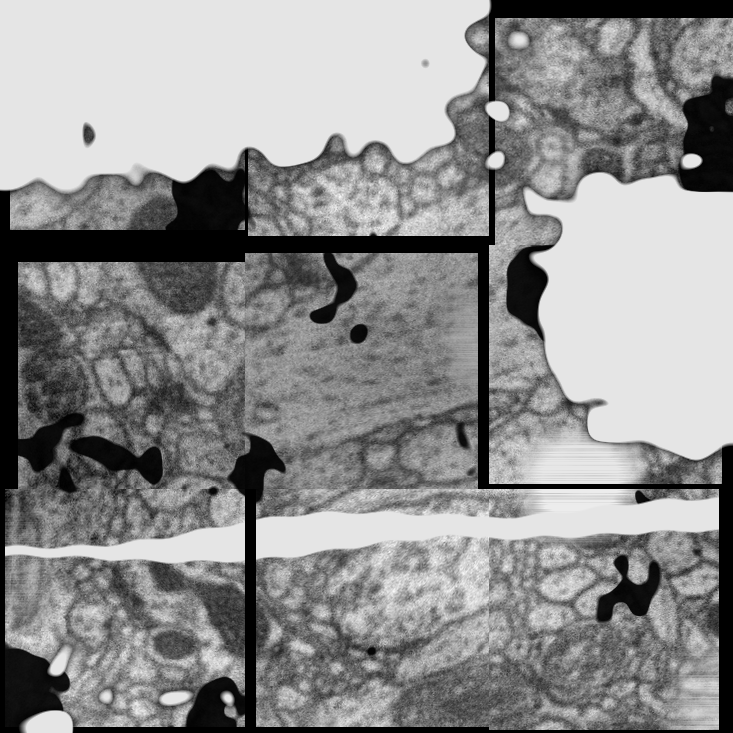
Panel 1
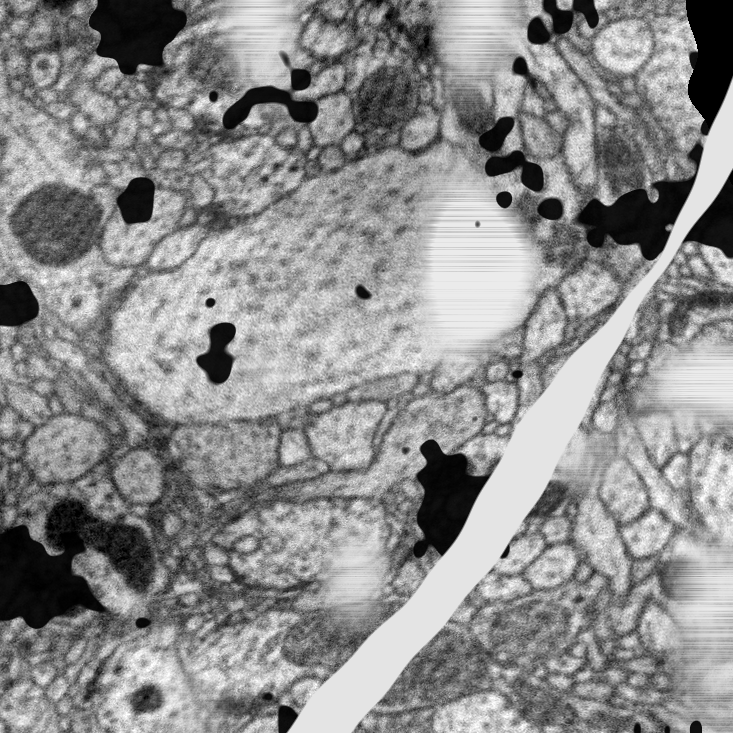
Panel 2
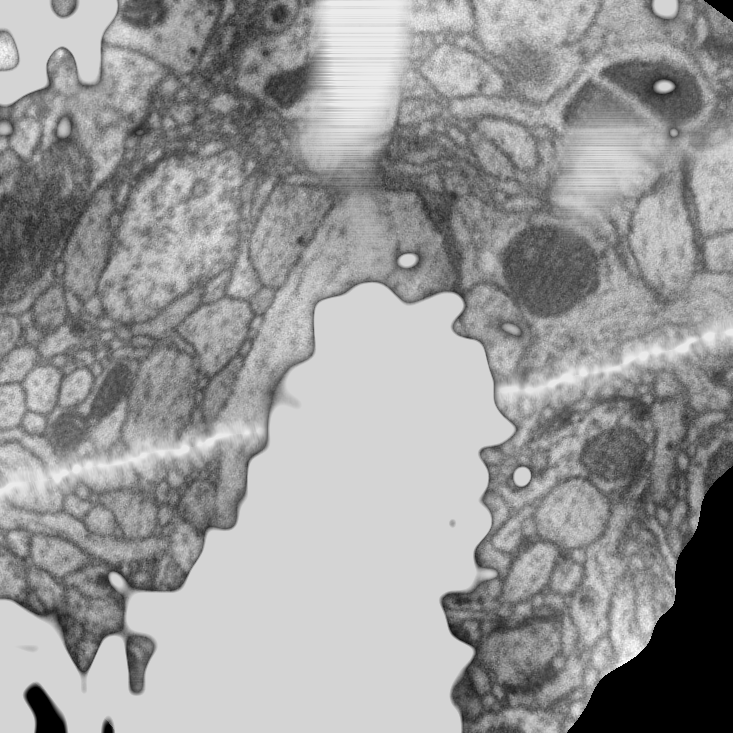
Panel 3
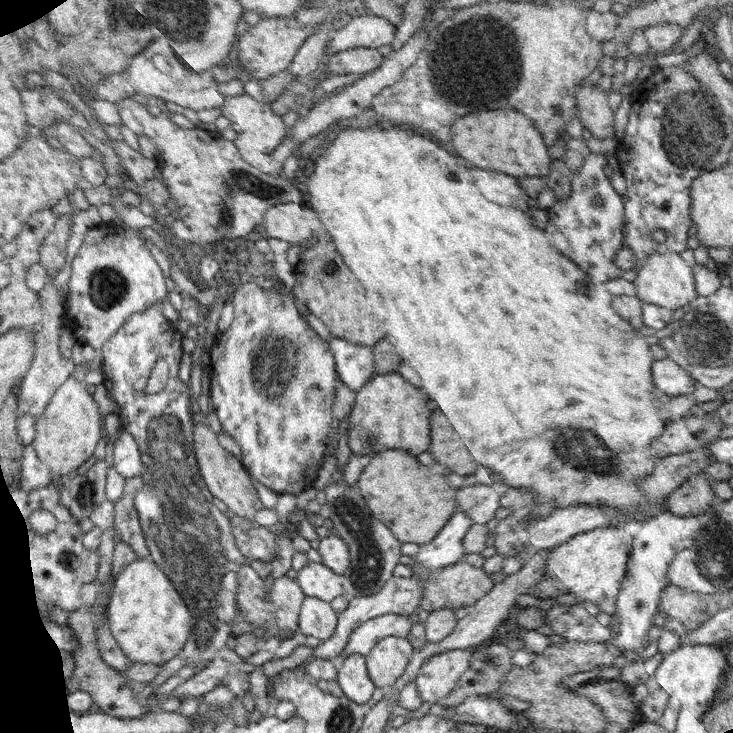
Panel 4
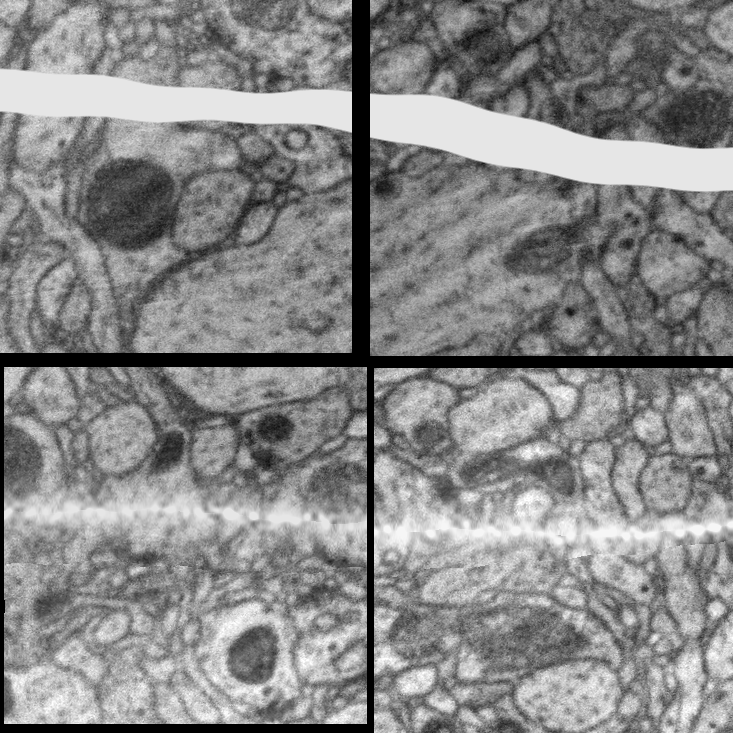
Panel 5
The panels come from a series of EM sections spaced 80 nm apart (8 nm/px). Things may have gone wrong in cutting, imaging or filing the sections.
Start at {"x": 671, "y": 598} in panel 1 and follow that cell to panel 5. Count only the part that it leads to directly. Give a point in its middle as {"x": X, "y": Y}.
{"x": 632, "y": 457}

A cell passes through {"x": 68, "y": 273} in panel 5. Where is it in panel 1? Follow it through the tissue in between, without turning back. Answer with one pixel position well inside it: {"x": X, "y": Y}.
{"x": 117, "y": 388}

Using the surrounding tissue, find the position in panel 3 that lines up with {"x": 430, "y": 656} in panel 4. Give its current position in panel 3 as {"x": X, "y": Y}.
{"x": 71, "y": 532}

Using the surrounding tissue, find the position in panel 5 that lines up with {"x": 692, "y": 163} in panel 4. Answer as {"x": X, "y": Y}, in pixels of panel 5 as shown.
{"x": 294, "y": 8}

